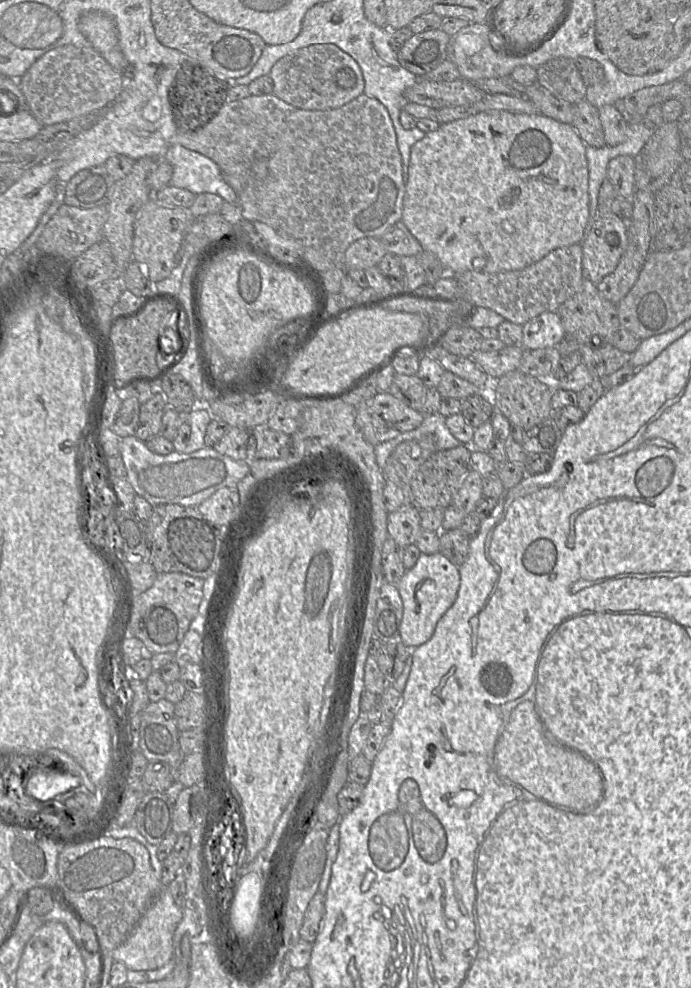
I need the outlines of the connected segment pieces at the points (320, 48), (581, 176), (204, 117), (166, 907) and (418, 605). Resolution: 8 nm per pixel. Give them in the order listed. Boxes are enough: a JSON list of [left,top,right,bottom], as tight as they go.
[[272,44,364,110],[401,111,590,274],[168,58,230,132],[111,886,183,971],[397,552,459,649]]

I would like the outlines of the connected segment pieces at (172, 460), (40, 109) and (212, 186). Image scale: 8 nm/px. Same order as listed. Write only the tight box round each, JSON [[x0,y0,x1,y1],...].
[[120,436,250,507],[19,45,123,125],[164,144,237,203]]

